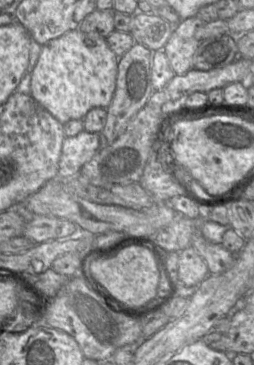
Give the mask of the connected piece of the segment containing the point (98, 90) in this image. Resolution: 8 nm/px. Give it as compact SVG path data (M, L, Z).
M71 30L42 45L37 63L31 73L30 95L61 124L70 120L83 119L95 107L107 108L116 89L119 58L109 48L106 38L97 33Z

